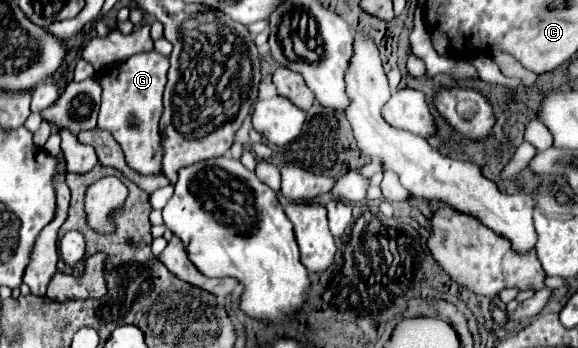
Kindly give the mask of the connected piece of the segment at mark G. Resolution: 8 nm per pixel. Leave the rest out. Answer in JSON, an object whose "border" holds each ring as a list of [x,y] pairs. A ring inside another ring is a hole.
{"border":[[[141,52],[119,66],[107,70],[99,84],[103,88],[101,94],[101,112],[99,112],[99,128],[113,134],[113,138],[121,144],[125,152],[127,164],[139,164],[139,170],[151,170],[147,174],[157,174],[161,170],[161,132],[159,118],[163,112],[163,88],[167,82],[169,60],[159,52]]]}

